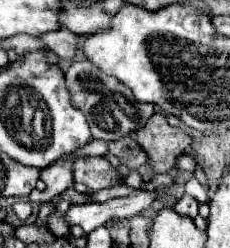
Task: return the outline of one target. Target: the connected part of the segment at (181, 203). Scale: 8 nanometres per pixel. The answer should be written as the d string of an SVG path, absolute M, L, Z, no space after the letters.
M185 195L183 199L179 199L177 201L177 205L173 207L179 215L183 215L183 217L191 217L191 219L195 219L197 217L197 209L199 209L199 203L193 199L193 197L189 197L189 195Z

